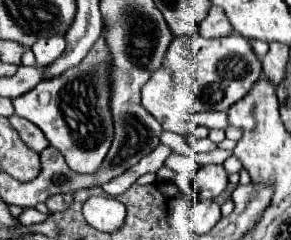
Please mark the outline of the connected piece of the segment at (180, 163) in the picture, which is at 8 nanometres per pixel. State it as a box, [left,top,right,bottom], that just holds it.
[168,156,196,182]

